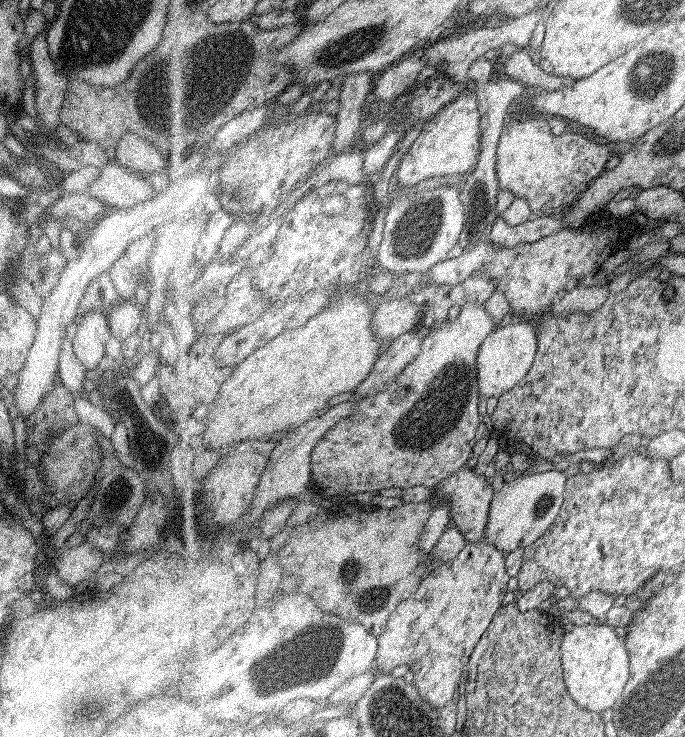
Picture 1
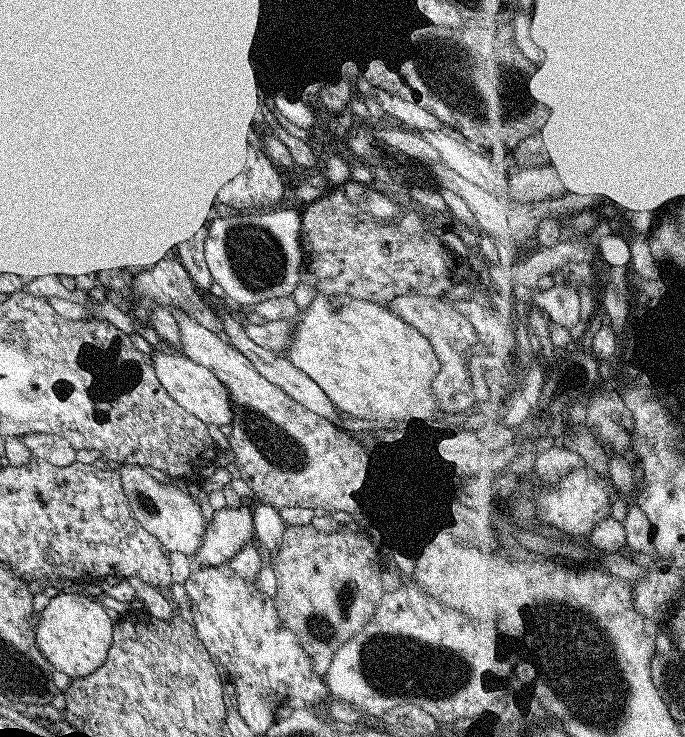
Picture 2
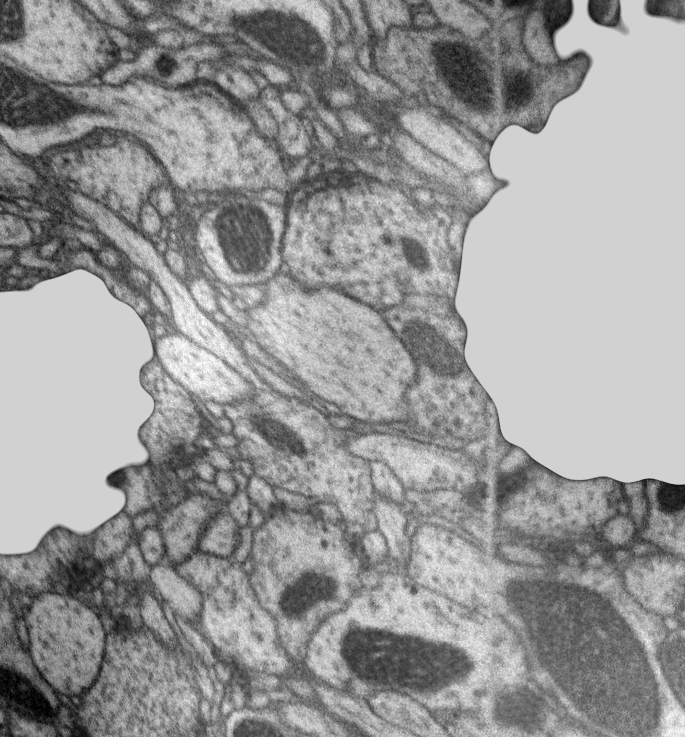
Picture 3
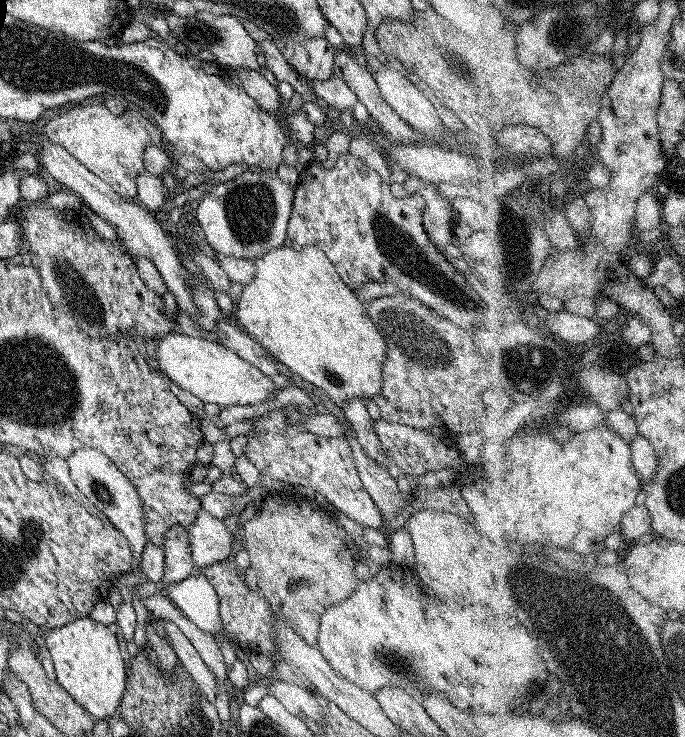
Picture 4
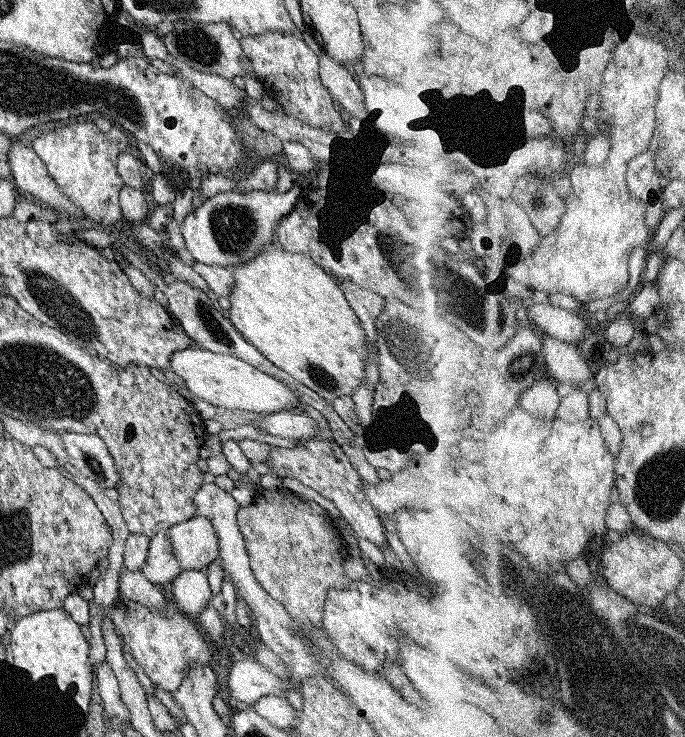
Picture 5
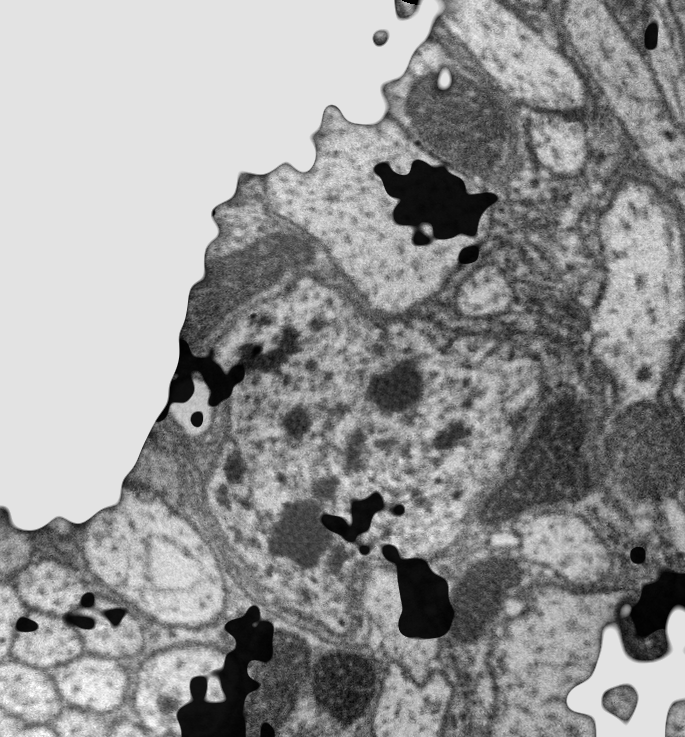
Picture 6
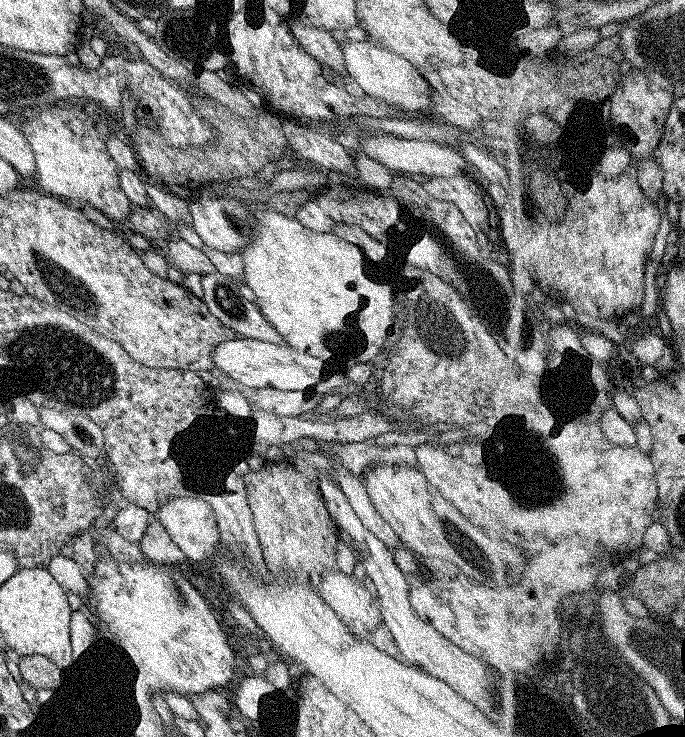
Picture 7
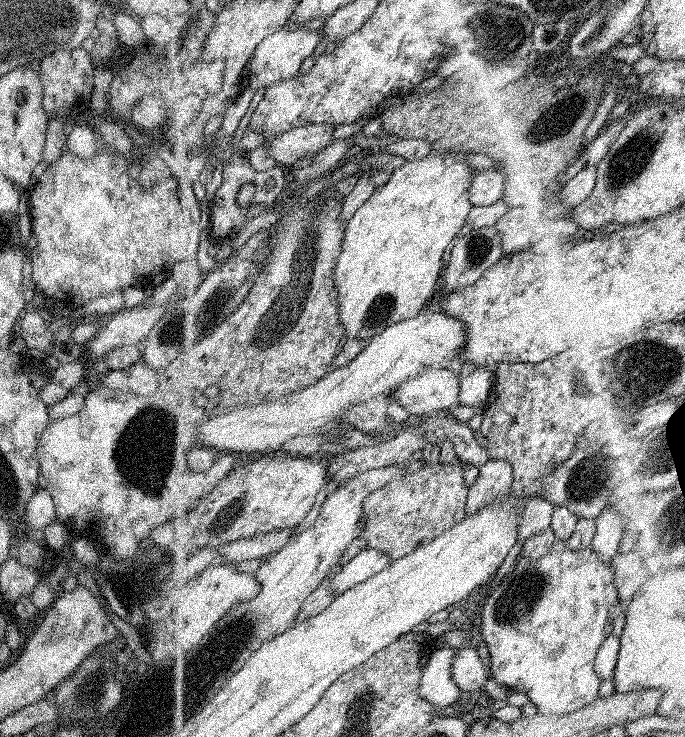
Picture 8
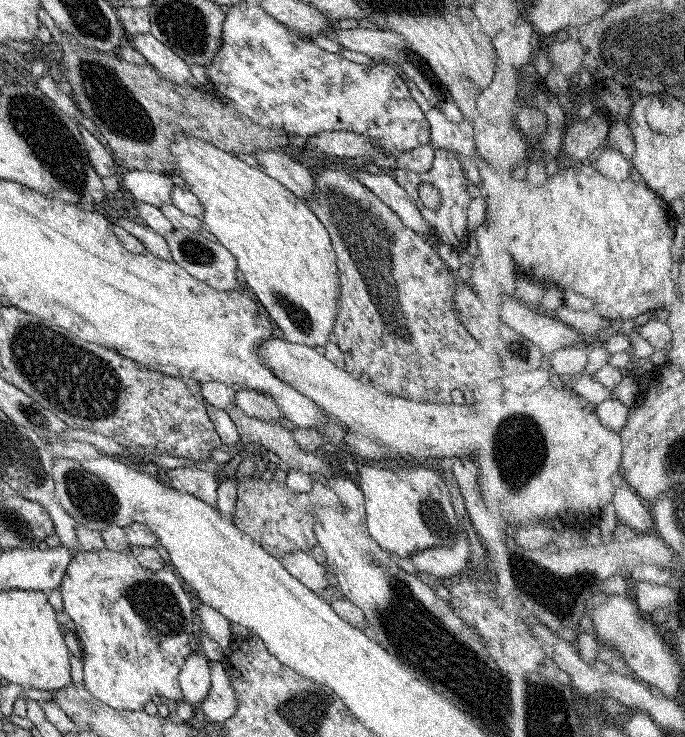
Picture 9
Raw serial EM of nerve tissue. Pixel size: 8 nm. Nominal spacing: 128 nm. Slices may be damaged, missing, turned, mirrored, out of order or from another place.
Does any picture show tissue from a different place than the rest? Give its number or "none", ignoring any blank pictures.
6

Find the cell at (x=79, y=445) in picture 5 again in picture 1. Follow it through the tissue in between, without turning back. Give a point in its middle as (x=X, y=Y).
(x=519, y=514)

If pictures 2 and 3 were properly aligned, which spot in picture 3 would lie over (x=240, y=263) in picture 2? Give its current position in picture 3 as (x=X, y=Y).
(x=235, y=253)

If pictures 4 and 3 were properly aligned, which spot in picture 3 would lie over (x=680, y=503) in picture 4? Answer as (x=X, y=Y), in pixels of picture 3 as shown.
(x=665, y=510)

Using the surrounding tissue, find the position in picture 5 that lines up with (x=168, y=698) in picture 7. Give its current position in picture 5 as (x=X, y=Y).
(x=160, y=706)

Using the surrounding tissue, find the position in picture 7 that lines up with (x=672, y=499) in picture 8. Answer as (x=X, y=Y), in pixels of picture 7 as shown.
(x=14, y=485)

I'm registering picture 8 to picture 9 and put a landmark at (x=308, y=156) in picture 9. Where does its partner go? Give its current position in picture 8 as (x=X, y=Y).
(x=366, y=138)

